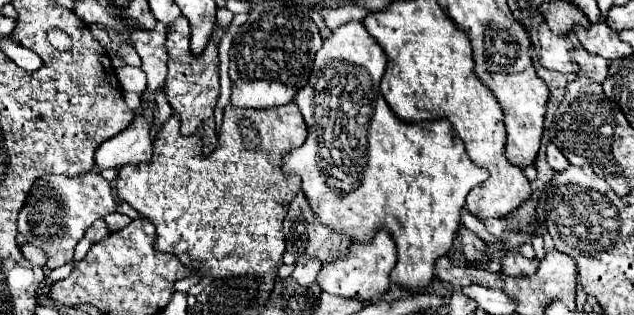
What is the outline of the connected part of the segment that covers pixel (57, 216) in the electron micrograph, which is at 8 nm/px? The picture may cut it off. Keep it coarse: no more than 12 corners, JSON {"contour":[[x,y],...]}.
{"contour":[[92,173],[40,177],[18,231],[46,267],[72,261],[96,219],[114,213],[110,183]]}

